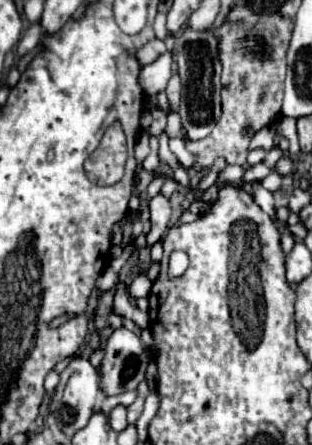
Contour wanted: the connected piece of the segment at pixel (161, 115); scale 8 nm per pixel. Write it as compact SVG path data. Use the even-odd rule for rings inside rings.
M155 107L155 109L151 111L151 117L153 117L153 123L151 123L151 127L149 127L147 131L159 135L159 133L165 129L165 125L167 125L167 113L165 113L161 107Z

